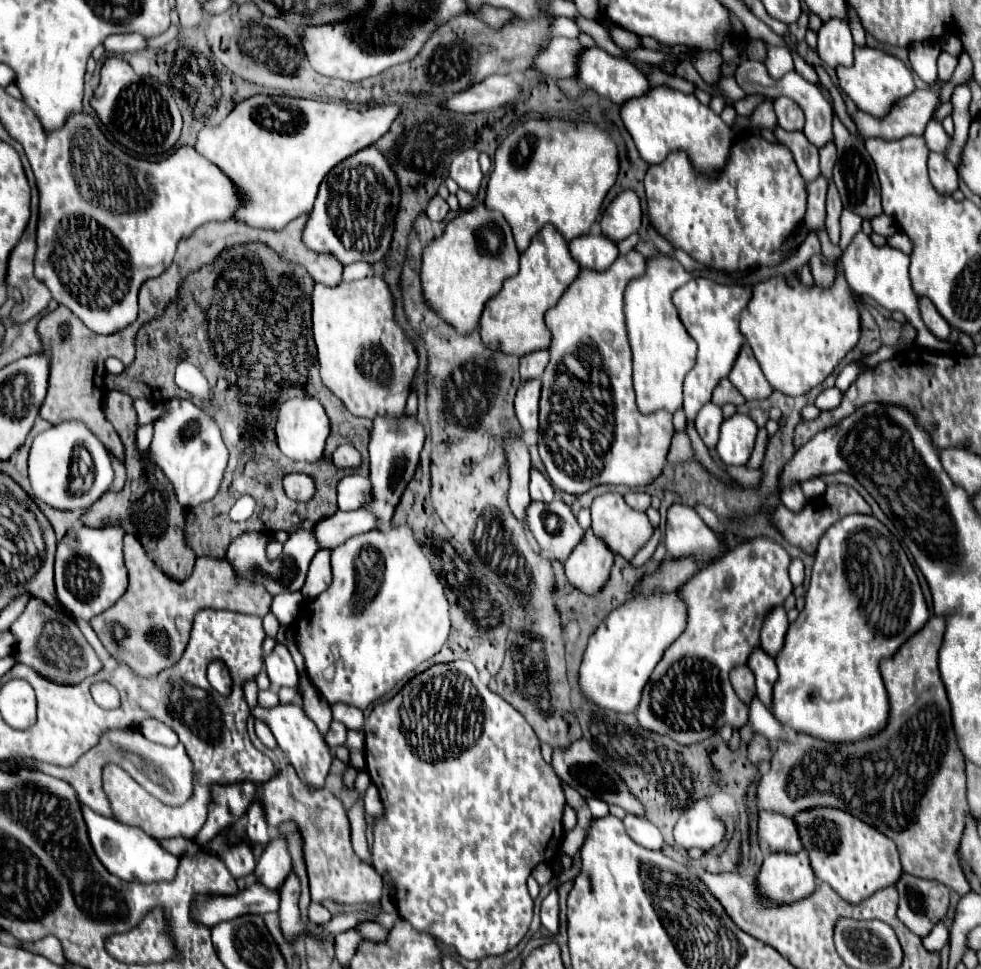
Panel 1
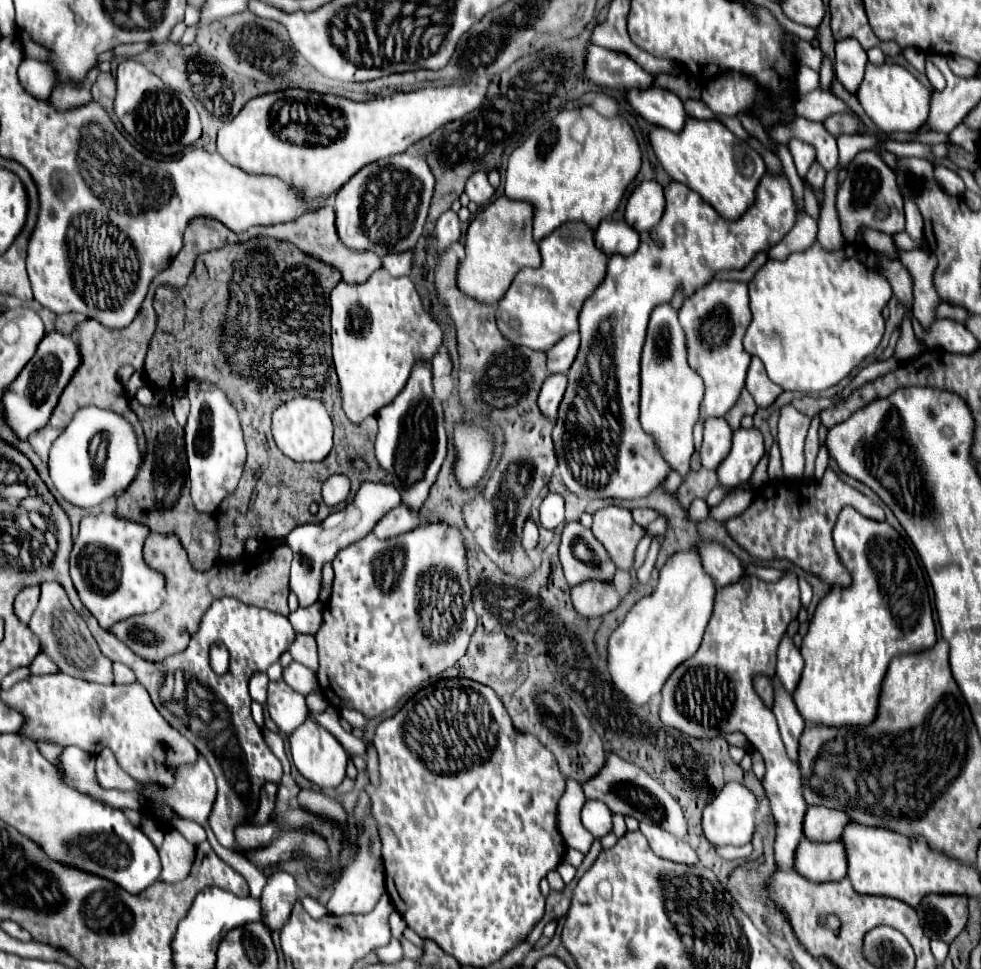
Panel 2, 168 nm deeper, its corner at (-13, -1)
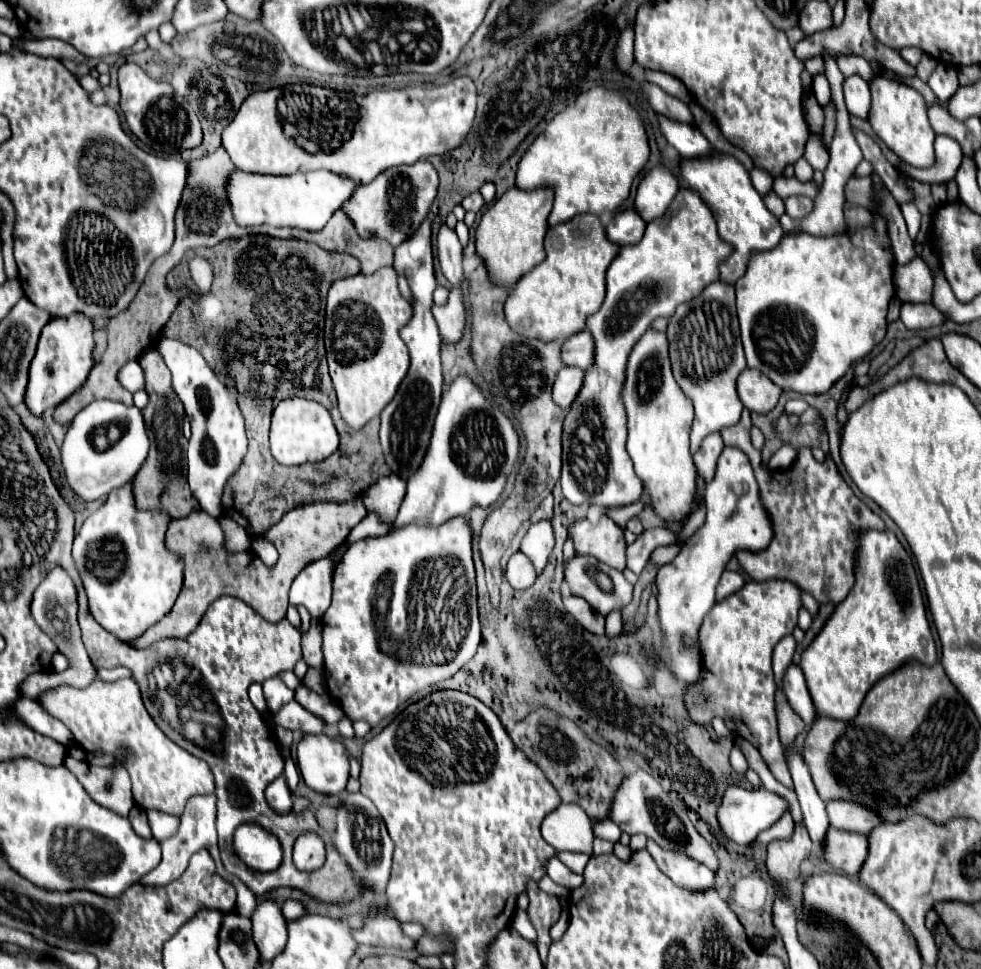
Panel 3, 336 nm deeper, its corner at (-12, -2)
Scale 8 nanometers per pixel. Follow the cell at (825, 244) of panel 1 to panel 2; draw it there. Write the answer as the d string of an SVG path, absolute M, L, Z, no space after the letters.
M804 189L804 209L806 209L806 213L812 219L818 221L818 217L820 217L820 205L818 205L818 201L816 201L816 197L814 197L814 193L810 189Z

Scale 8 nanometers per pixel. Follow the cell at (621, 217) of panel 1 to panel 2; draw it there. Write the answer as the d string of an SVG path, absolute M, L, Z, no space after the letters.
M656 181L640 183L628 197L624 219L638 233L650 231L664 213L664 191Z

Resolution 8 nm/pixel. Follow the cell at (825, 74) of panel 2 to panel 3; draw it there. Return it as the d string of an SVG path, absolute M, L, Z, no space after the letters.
M807 92L803 98L803 112L805 112L805 120L809 124L809 130L817 136L821 136L823 132L823 108L819 106L819 102L815 100L813 92Z

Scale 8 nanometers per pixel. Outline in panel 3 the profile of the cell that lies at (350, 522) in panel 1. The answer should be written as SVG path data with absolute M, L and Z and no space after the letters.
M457 376L441 398L427 456L417 472L407 478L407 494L395 528L405 524L439 526L455 516L467 516L475 506L493 506L503 494L517 458L519 434L513 422L487 400L471 378Z

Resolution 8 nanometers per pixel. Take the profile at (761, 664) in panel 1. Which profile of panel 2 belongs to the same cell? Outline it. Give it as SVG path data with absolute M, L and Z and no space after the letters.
M774 675L774 677L770 677L770 681L776 687L776 705L772 707L772 711L778 719L778 727L780 727L786 751L788 751L790 759L796 761L798 759L798 737L804 729L804 719L800 717L792 697L786 693L780 679Z

